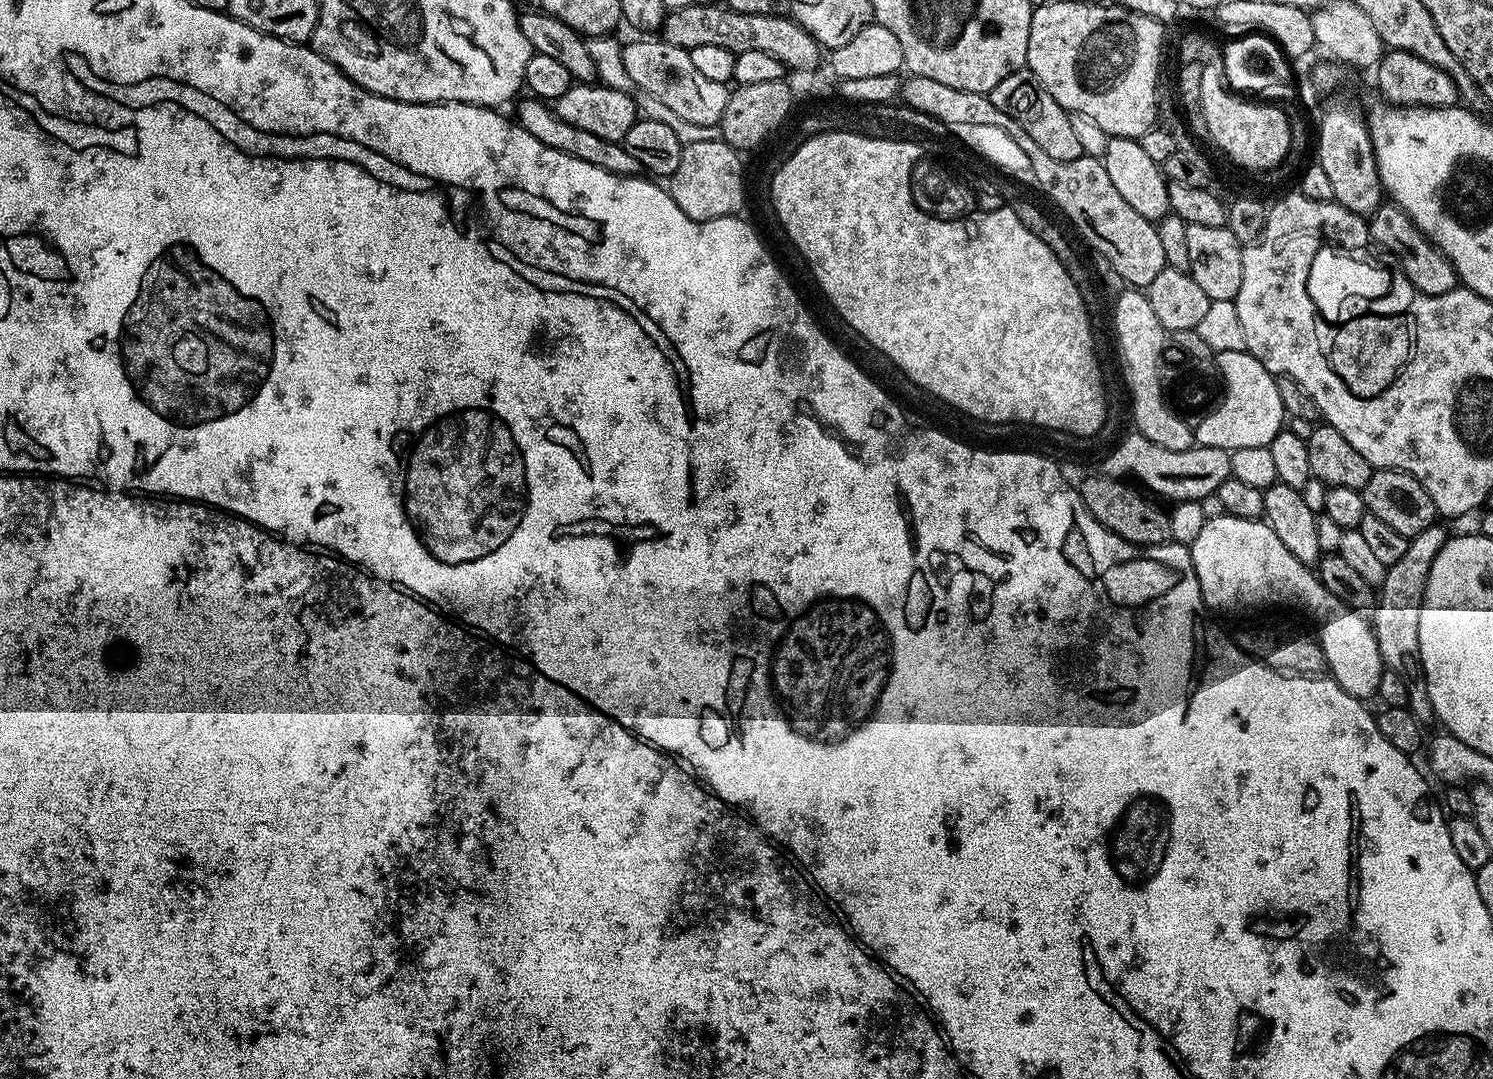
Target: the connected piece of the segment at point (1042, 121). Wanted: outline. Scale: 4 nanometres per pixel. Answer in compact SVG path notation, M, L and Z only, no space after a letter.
M1027 66L1002 78L1002 82L998 82L998 86L994 86L994 90L987 95L990 102L998 106L998 110L1014 117L1022 126L1022 130L1026 130L1026 134L1034 138L1035 144L1042 146L1042 150L1050 154L1050 158L1058 158L1058 162L1074 162L1074 158L1084 155L1078 137L1074 134L1074 128L1070 126L1070 113L1062 106L1058 106L1058 102L1054 102L1046 86L1038 82L1038 78Z

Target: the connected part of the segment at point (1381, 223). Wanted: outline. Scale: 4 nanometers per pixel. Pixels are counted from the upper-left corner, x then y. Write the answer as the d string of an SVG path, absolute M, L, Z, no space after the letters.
M1381 203L1380 209L1368 220L1368 235L1371 243L1381 244L1388 252L1400 259L1400 268L1404 271L1405 281L1428 296L1446 294L1457 287L1458 277L1452 268L1452 261L1433 245L1414 226L1414 222L1397 204Z

